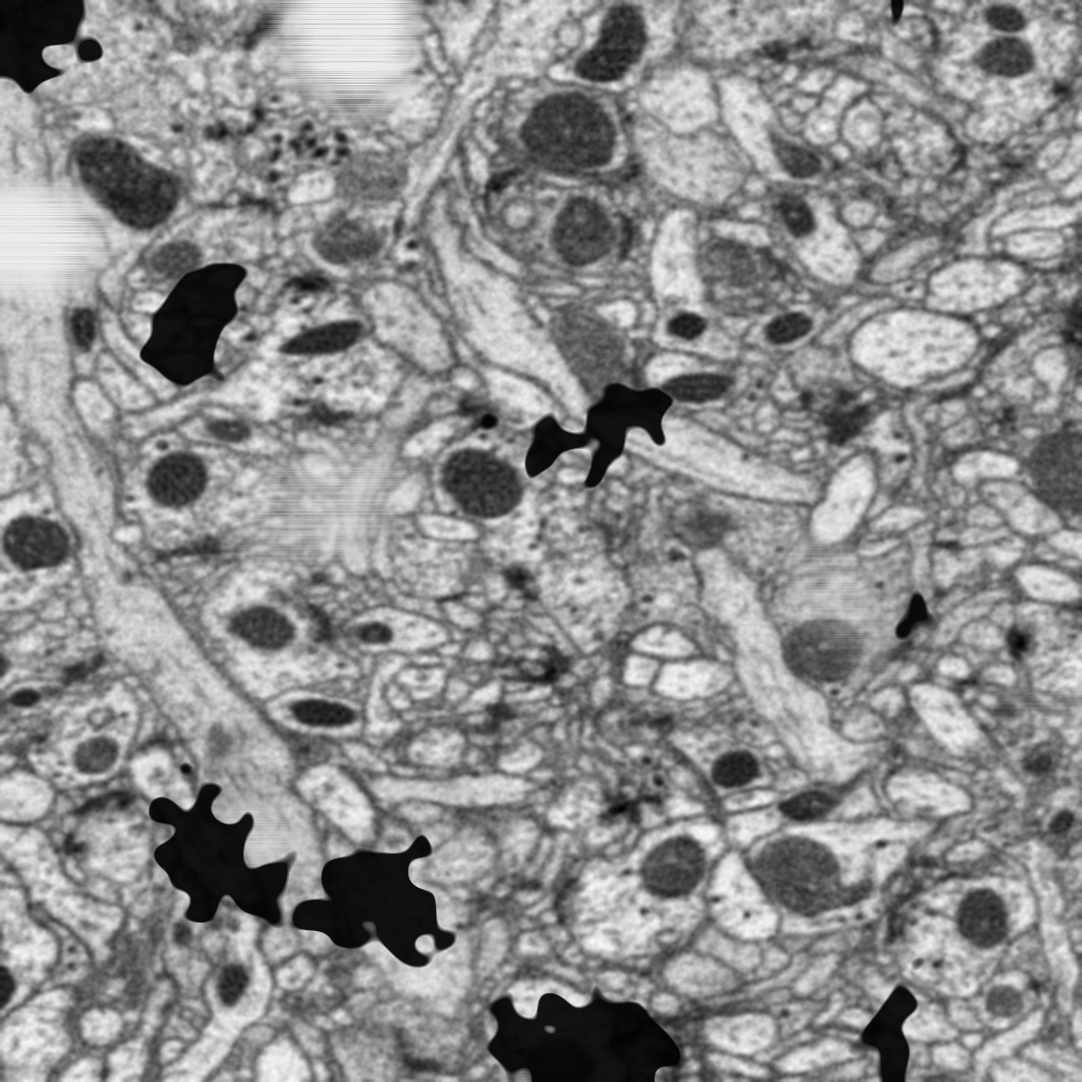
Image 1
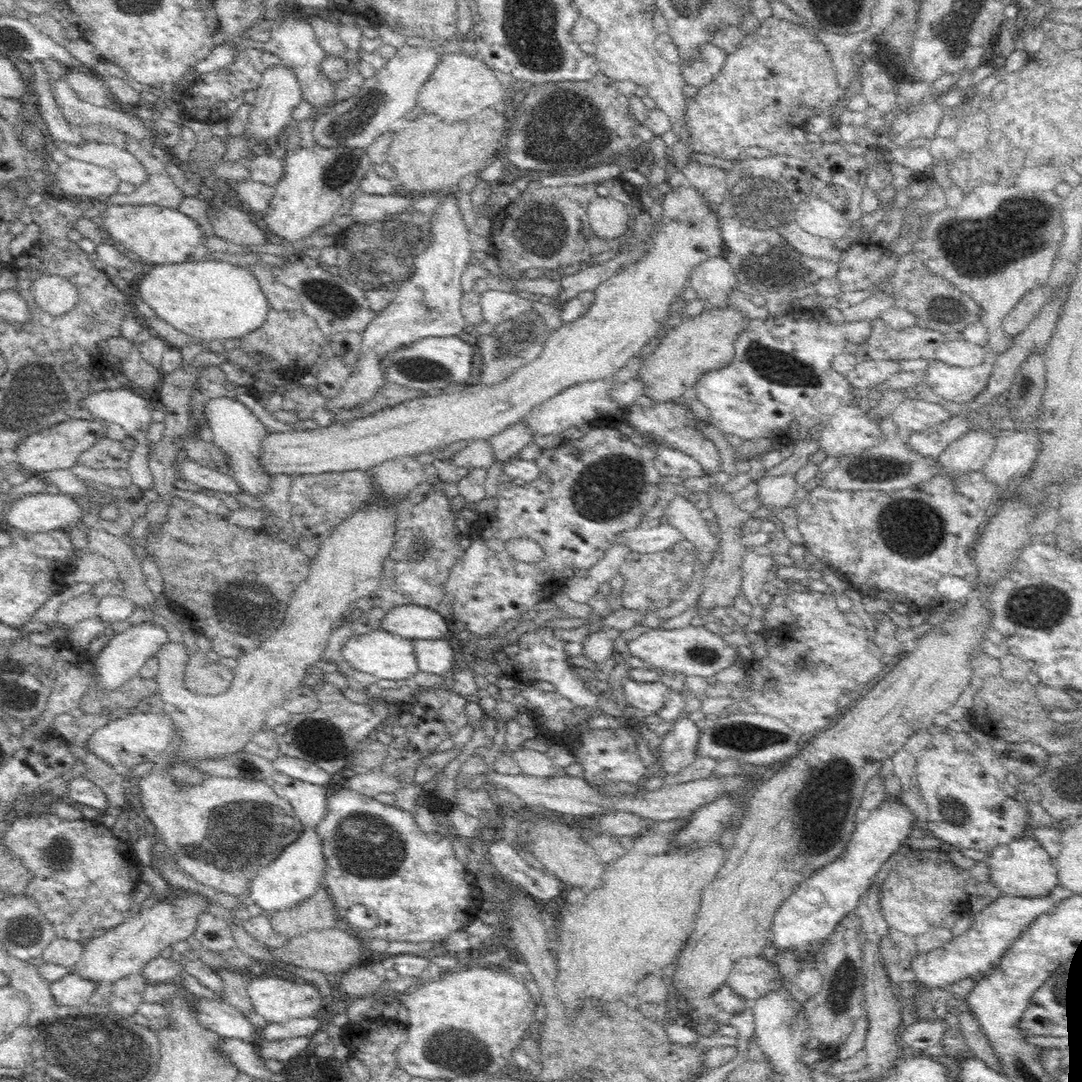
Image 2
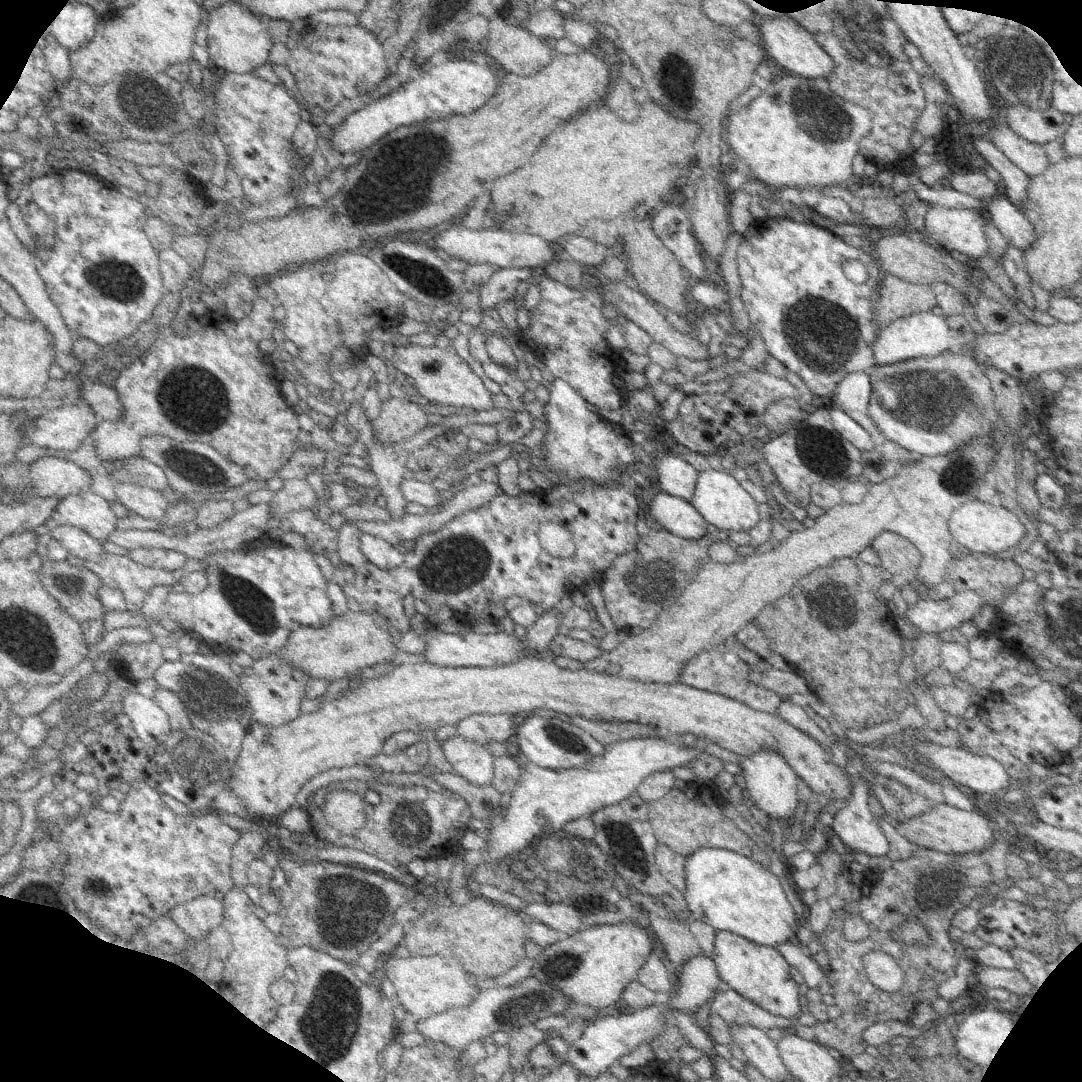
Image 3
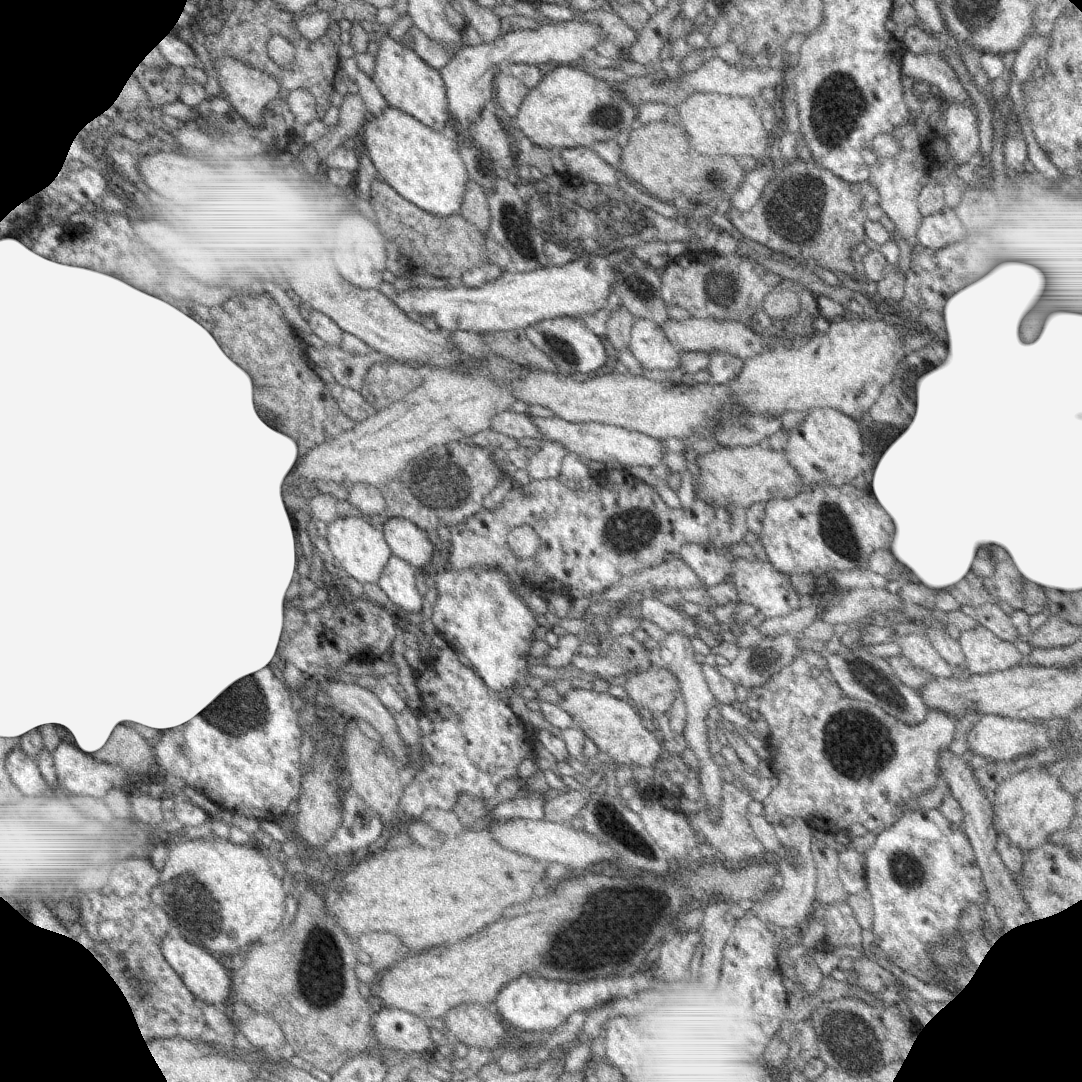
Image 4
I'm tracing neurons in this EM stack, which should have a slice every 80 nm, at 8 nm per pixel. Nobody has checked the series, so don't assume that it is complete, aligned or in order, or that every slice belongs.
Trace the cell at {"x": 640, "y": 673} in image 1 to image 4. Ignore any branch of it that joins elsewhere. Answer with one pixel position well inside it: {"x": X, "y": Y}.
{"x": 397, "y": 579}

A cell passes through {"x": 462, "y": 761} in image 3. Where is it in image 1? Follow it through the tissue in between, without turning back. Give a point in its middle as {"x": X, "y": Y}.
{"x": 622, "y": 315}

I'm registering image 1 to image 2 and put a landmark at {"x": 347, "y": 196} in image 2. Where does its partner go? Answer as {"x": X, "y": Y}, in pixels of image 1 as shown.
{"x": 778, "y": 225}

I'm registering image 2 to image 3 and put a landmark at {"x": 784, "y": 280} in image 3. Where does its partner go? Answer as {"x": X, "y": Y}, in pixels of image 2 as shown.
{"x": 425, "y": 879}

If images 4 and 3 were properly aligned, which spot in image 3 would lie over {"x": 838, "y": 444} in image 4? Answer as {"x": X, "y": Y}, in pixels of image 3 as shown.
{"x": 265, "y": 690}

